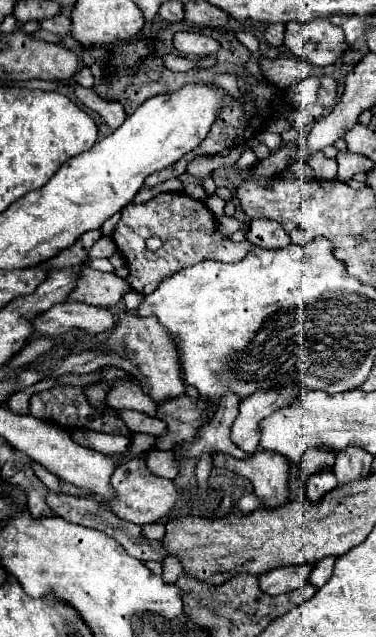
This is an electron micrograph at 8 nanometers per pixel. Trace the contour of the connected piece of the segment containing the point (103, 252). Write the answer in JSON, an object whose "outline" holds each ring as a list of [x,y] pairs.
{"outline":[[[101,236],[101,240],[97,240],[89,250],[89,258],[109,258],[113,252],[115,252],[113,240],[107,236]]]}

